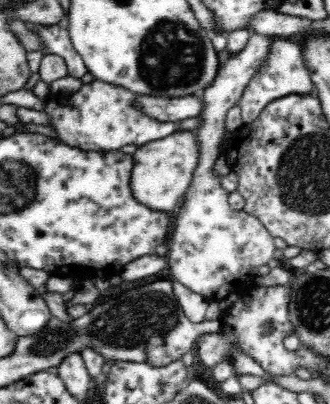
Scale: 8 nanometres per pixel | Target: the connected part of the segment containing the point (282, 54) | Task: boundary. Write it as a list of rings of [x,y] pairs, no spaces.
[[[274,39],[270,45],[270,53],[264,59],[264,65],[256,71],[256,75],[244,87],[244,93],[239,99],[243,123],[254,121],[265,105],[288,94],[314,95],[312,78],[308,75],[304,64],[301,63],[300,46],[296,45],[296,42],[288,41],[288,39]]]

